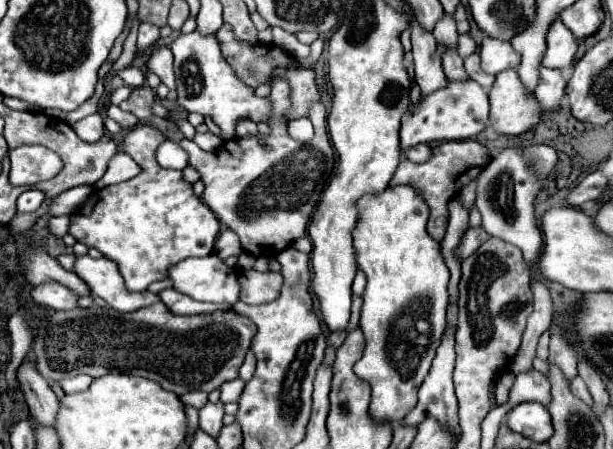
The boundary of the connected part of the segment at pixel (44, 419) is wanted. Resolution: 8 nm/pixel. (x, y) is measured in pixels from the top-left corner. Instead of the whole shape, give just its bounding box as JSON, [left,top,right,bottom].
[18,363,60,427]

